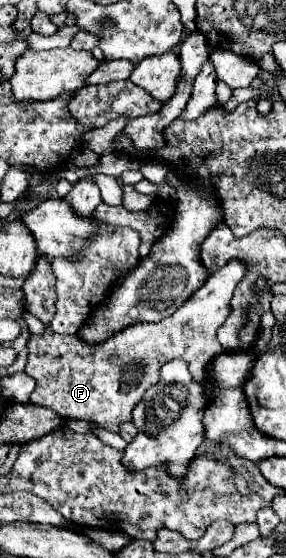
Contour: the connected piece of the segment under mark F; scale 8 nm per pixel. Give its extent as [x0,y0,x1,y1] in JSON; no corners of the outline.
[26,260,244,432]

